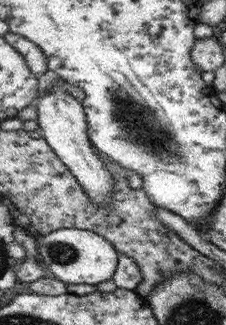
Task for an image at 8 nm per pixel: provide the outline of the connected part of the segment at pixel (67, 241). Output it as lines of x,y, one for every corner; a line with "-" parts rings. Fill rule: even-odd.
63,228
39,240
38,251
48,263
53,277
66,284
102,284
115,278
121,253
115,244
99,232
81,228

